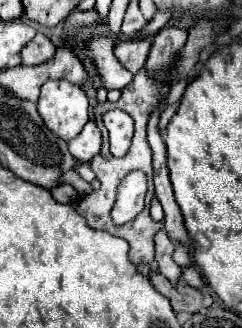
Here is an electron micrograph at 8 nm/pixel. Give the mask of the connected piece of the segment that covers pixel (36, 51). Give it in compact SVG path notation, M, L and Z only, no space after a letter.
M36 33L36 37L28 45L24 45L20 59L22 59L22 65L38 65L48 61L54 53L56 53L56 47L52 45L52 41L46 35Z

